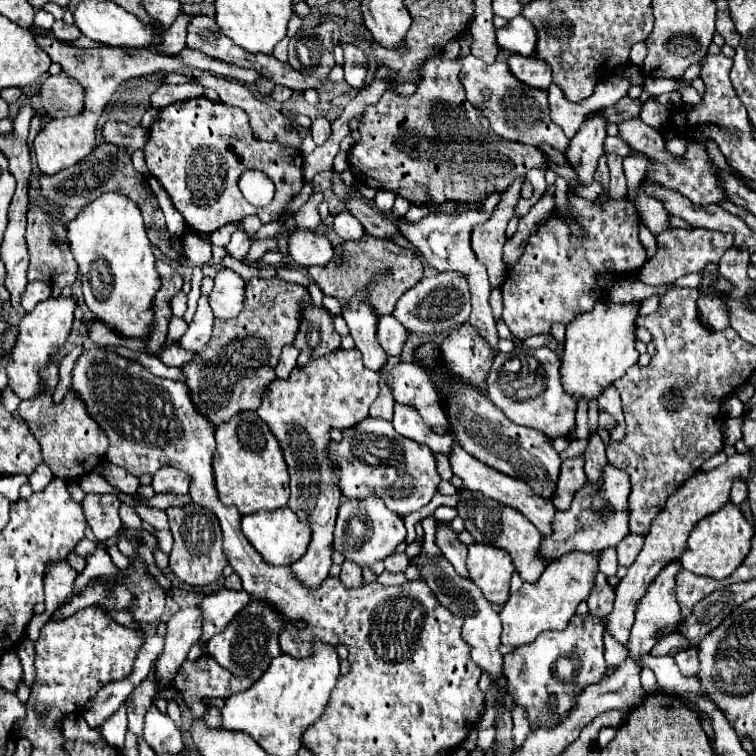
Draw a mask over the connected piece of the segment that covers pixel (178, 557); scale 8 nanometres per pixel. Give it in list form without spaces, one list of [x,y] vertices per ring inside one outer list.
[[[194,502],[182,508],[170,506],[164,512],[168,516],[170,532],[174,536],[174,548],[170,554],[170,570],[182,582],[190,586],[206,586],[216,582],[222,576],[224,566],[228,564],[228,558],[222,550],[222,530],[220,530],[216,514]]]

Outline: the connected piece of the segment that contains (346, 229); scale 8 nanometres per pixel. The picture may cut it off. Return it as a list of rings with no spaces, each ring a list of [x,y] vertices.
[[[338,212],[334,216],[334,222],[332,222],[332,230],[342,238],[342,240],[358,240],[362,238],[364,230],[362,230],[362,224],[352,218],[350,212]]]

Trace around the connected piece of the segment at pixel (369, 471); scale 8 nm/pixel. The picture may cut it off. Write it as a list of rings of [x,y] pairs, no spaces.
[[[366,418],[358,426],[344,430],[342,442],[330,442],[330,458],[334,458],[334,462],[338,466],[336,474],[340,478],[340,488],[346,498],[362,498],[362,494],[370,494],[370,490],[378,490],[378,496],[382,496],[384,504],[392,512],[402,514],[402,516],[406,516],[410,512],[418,512],[438,492],[440,474],[436,470],[436,458],[434,458],[432,450],[428,446],[422,446],[418,442],[410,442],[408,438],[402,438],[392,428],[390,422],[380,420],[380,418],[378,420]]]

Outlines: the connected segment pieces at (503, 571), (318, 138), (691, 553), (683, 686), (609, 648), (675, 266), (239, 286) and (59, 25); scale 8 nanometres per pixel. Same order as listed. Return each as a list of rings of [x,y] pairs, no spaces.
[[[468,546],[468,574],[470,580],[482,590],[486,600],[496,606],[504,606],[510,596],[510,578],[514,564],[502,550],[490,550],[488,546]]]
[[[318,116],[318,118],[312,122],[312,126],[310,126],[310,134],[312,134],[312,138],[314,138],[314,142],[316,142],[318,146],[322,146],[322,144],[330,138],[330,132],[332,132],[330,122],[328,122],[324,116]]]
[[[728,502],[722,510],[706,516],[696,524],[696,528],[690,532],[688,548],[680,556],[680,562],[686,570],[694,572],[696,576],[710,576],[714,580],[728,578],[740,564],[742,558],[750,552],[750,540],[754,536],[754,526],[744,518],[742,510]]]
[[[646,654],[642,658],[642,668],[648,668],[654,672],[654,676],[658,678],[658,688],[664,694],[672,694],[672,696],[680,696],[686,692],[696,692],[698,694],[698,678],[686,678],[680,674],[676,662],[672,656],[652,656]]]
[[[604,634],[604,644],[606,644],[606,662],[610,666],[618,666],[622,660],[628,658],[626,648],[618,646],[618,642],[614,642],[614,638],[610,638],[610,634]]]
[[[672,227],[670,232],[666,230],[666,234],[660,234],[656,240],[658,240],[658,252],[638,272],[638,280],[648,286],[660,286],[664,282],[674,282],[686,274],[702,272],[704,266],[712,262],[716,264],[718,258],[722,258],[722,254],[732,246],[732,234],[718,234],[714,230],[698,227],[688,232]]]
[[[222,268],[214,282],[216,284],[210,292],[210,308],[214,316],[222,320],[236,318],[244,306],[244,278],[230,268]]]
[[[56,20],[56,22],[52,24],[52,32],[54,32],[54,36],[60,38],[60,40],[76,40],[76,38],[80,36],[80,30],[78,30],[74,24],[68,26],[68,24],[64,24],[62,20]]]

